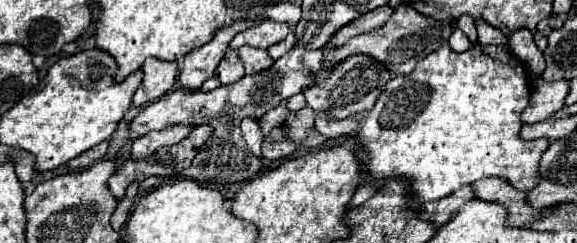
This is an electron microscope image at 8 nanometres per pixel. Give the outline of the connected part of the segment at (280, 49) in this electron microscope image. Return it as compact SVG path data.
M290 31L290 33L286 35L286 39L284 39L284 41L280 41L280 43L276 43L276 45L268 47L268 53L270 53L270 57L272 57L272 59L278 59L278 57L286 55L294 45L296 45L296 37L294 37L294 33Z

